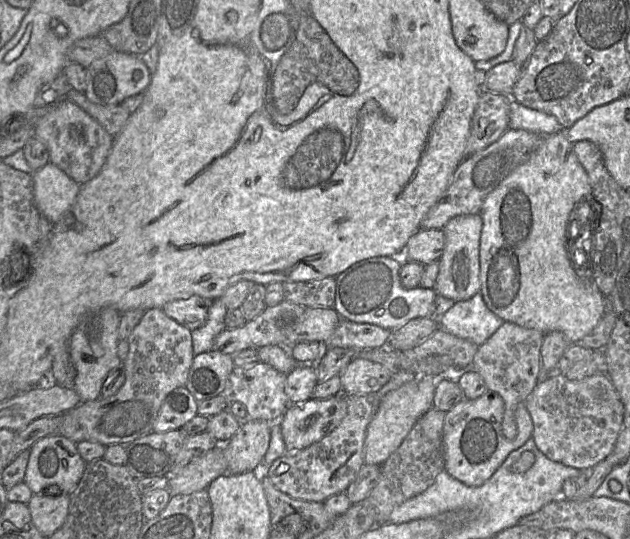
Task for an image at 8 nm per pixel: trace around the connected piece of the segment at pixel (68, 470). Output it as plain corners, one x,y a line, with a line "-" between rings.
60,435
45,436
36,441
30,448
30,457
24,475
24,482
33,494
48,493
52,486
58,486
62,493
71,494
77,487
86,462
77,450
77,443

